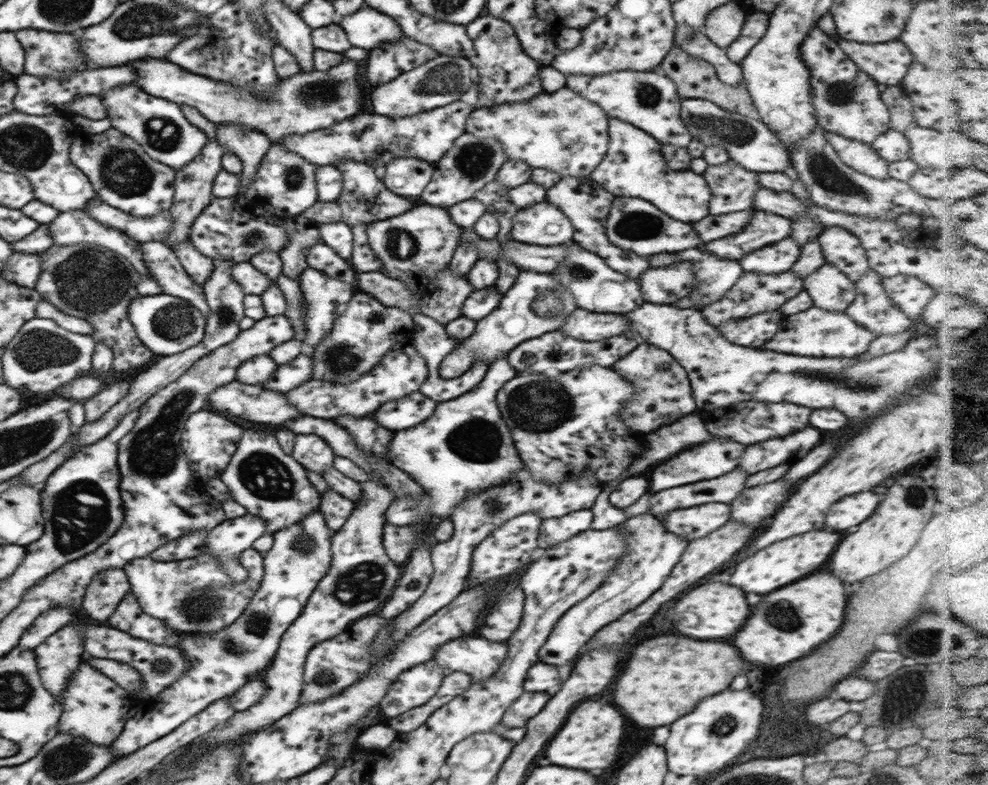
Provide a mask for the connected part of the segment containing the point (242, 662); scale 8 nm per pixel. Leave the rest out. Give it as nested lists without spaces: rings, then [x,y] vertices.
[[[320,510],[313,512],[304,520],[272,534],[272,548],[263,554],[264,578],[248,606],[232,624],[225,626],[219,630],[220,632],[210,633],[210,637],[208,634],[198,636],[194,640],[190,636],[179,643],[181,654],[189,660],[189,669],[171,685],[166,686],[154,700],[148,700],[149,707],[146,711],[138,716],[130,717],[126,721],[120,736],[112,744],[115,760],[131,755],[139,748],[170,734],[172,730],[183,725],[189,718],[196,716],[213,702],[231,696],[248,681],[254,680],[264,672],[279,649],[279,642],[282,640],[284,632],[300,616],[309,596],[320,584],[321,578],[328,572],[332,560],[331,537],[333,534],[334,532],[326,524]]]

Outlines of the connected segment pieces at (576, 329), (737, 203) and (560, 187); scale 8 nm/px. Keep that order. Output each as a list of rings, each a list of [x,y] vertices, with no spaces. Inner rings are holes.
[[[583,308],[571,312],[558,329],[576,340],[586,340],[586,342],[620,336],[620,334],[628,338],[636,338],[634,334],[628,334],[628,322],[620,314],[596,314]]]
[[[731,159],[724,165],[710,166],[701,174],[712,193],[710,214],[730,214],[753,209],[754,193],[760,186],[758,172],[746,170]]]
[[[564,176],[554,186],[547,188],[545,200],[557,206],[569,219],[573,226],[573,240],[586,250],[600,255],[605,263],[630,278],[640,278],[642,272],[648,270],[648,260],[640,256],[624,256],[624,252],[606,238],[604,224],[608,218],[611,204],[615,196],[594,182],[589,176]]]

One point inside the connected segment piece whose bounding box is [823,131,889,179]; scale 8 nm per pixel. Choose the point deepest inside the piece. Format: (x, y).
(860, 156)

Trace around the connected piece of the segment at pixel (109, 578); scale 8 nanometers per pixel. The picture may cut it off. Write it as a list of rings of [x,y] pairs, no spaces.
[[[122,568],[98,572],[85,589],[81,613],[99,624],[106,623],[131,586]]]

